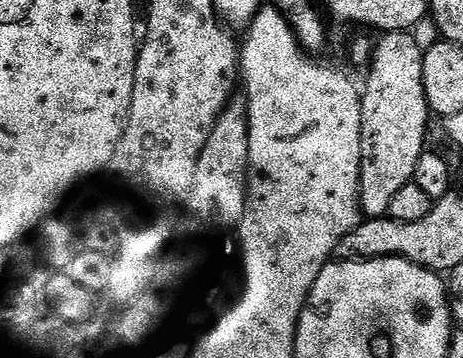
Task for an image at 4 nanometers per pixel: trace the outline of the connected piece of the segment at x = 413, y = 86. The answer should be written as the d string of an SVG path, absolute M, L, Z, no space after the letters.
M392 30L381 35L382 38L372 50L368 63L370 75L366 78L366 90L362 94L362 212L366 218L387 217L392 208L392 199L400 188L413 182L420 156L428 148L426 133L430 130L432 111L426 99L424 86L424 48L414 39L413 33Z

